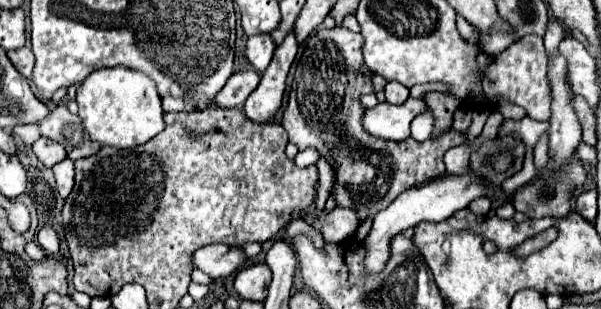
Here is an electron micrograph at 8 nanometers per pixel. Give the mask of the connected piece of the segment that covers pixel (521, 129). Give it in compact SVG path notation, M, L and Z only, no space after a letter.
M522 118L522 120L504 120L498 128L498 136L508 136L514 134L518 136L526 148L534 148L540 140L540 136L546 132L548 122L536 122L532 118Z

